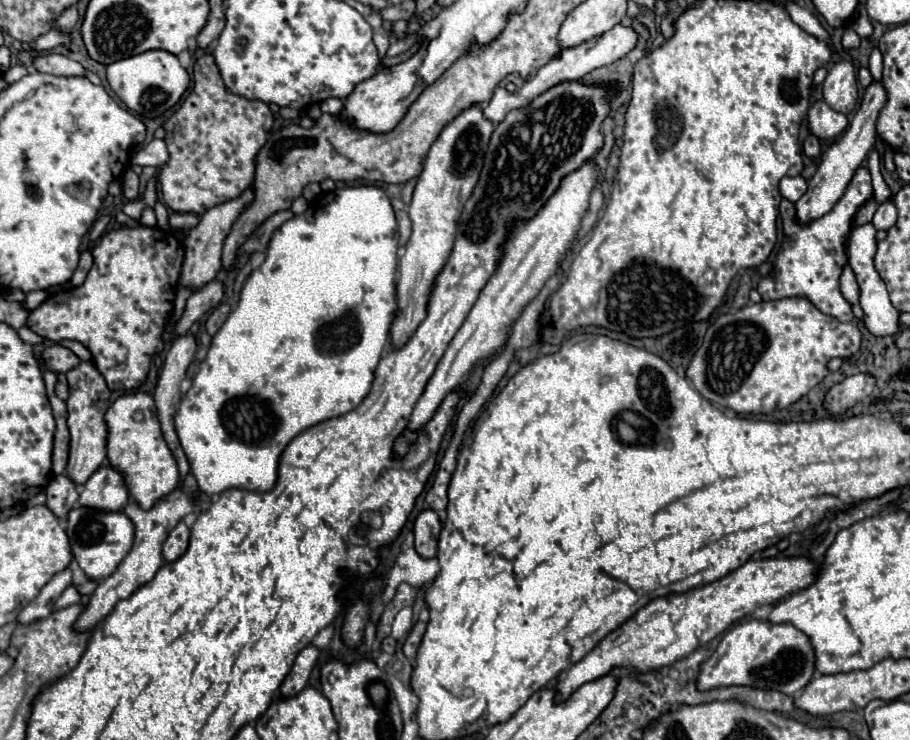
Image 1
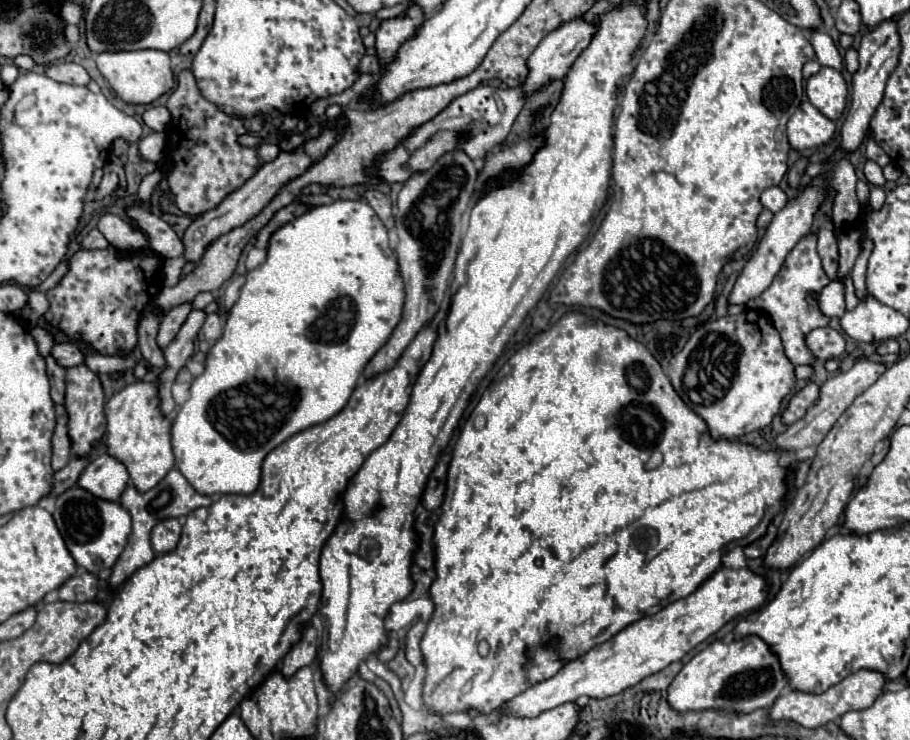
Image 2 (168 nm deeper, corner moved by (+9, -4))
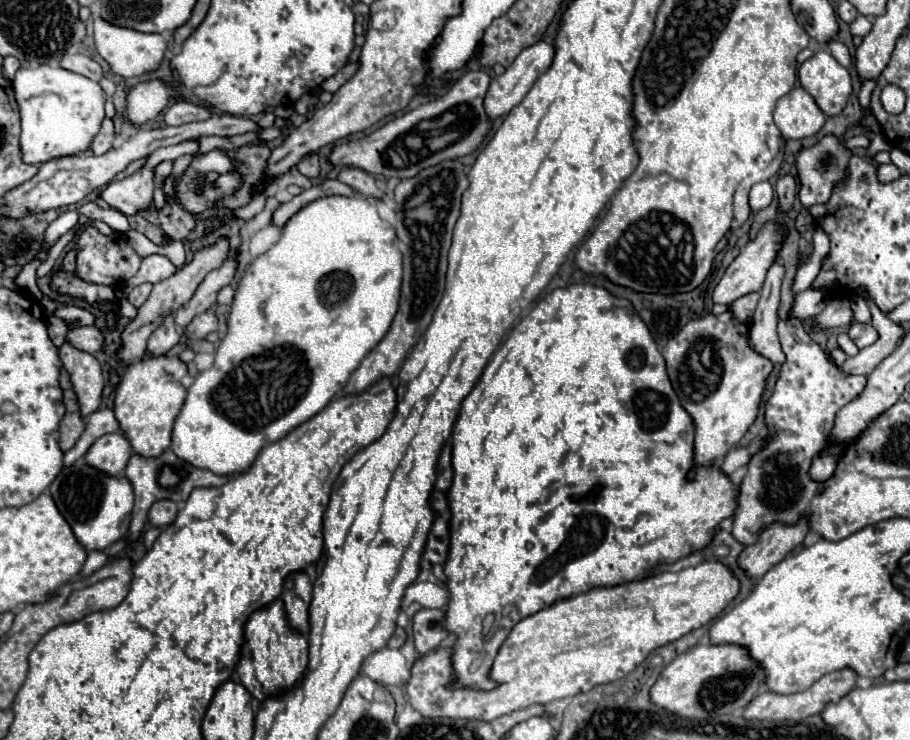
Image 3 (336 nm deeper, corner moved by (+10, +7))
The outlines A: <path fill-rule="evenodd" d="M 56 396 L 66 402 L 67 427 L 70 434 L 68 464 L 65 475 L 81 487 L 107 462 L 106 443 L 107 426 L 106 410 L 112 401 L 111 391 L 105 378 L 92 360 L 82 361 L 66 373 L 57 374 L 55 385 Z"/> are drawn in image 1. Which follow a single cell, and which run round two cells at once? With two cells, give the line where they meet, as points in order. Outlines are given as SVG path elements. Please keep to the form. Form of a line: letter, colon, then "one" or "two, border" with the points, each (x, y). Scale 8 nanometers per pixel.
A: two, border (65, 373), (68, 388), (66, 401)

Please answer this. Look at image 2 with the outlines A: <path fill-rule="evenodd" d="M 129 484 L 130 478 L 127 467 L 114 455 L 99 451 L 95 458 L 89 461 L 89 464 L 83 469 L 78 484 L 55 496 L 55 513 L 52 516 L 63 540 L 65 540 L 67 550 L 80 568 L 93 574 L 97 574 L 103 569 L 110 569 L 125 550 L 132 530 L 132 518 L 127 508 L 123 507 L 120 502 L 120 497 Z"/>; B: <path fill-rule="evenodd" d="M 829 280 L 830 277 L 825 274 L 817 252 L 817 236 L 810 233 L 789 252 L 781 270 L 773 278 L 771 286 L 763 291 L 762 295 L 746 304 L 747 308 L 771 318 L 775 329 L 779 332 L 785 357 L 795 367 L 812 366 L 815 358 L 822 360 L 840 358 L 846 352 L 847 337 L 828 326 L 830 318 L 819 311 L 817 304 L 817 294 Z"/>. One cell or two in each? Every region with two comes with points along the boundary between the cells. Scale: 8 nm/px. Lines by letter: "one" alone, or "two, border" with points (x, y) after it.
A: two, border (78, 485), (100, 498), (119, 501)
B: two, border (827, 326), (814, 328), (805, 337), (806, 346), (812, 352), (814, 358)

